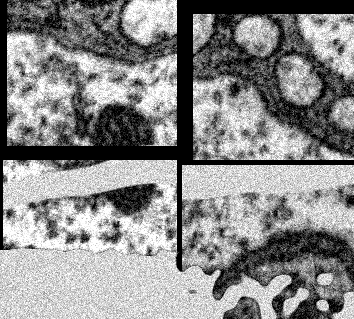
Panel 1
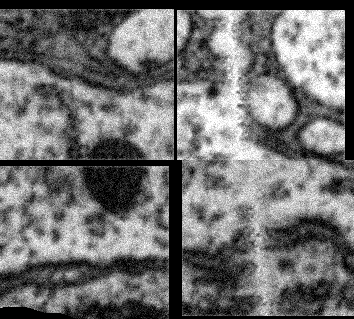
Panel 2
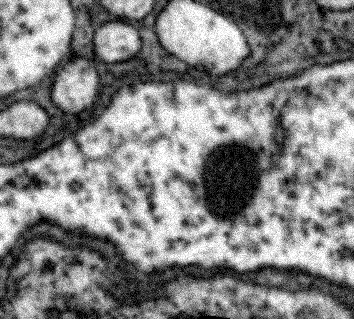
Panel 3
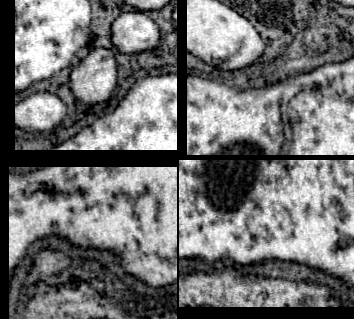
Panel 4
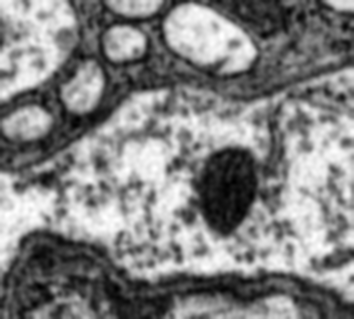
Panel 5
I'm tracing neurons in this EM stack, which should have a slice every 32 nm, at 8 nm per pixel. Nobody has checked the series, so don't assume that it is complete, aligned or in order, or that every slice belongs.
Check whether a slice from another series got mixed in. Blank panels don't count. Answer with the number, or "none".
none

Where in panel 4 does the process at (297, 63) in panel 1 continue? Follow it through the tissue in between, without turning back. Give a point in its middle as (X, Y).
(95, 77)

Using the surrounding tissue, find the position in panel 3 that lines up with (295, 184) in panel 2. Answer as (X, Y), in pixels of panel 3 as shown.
(63, 179)

